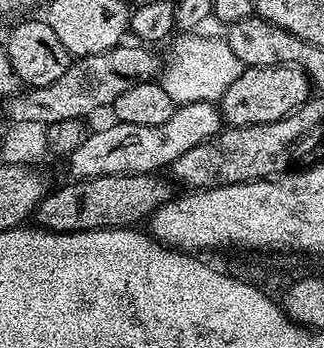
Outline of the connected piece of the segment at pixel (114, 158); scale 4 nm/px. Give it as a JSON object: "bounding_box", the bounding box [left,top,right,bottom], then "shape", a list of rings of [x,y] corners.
{"bounding_box":[67,102,223,180],"shape":[[[183,102],[174,109],[172,116],[164,121],[163,124],[154,124],[143,128],[143,124],[123,124],[114,121],[113,126],[105,126],[102,130],[95,129],[89,132],[83,144],[75,148],[67,157],[69,163],[68,177],[73,180],[82,178],[98,178],[99,176],[123,176],[124,174],[151,174],[161,172],[164,168],[172,167],[183,152],[195,148],[195,144],[203,144],[209,138],[215,137],[223,128],[221,111],[212,102]]]}

